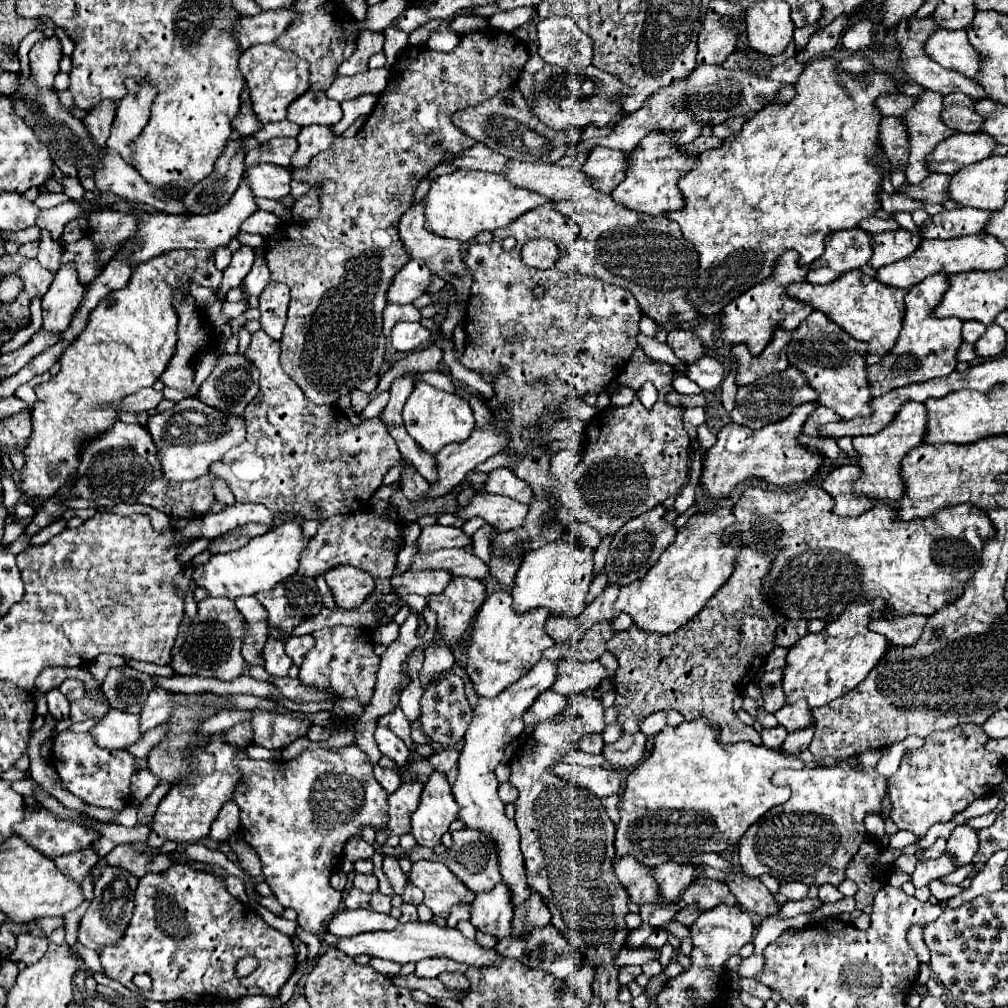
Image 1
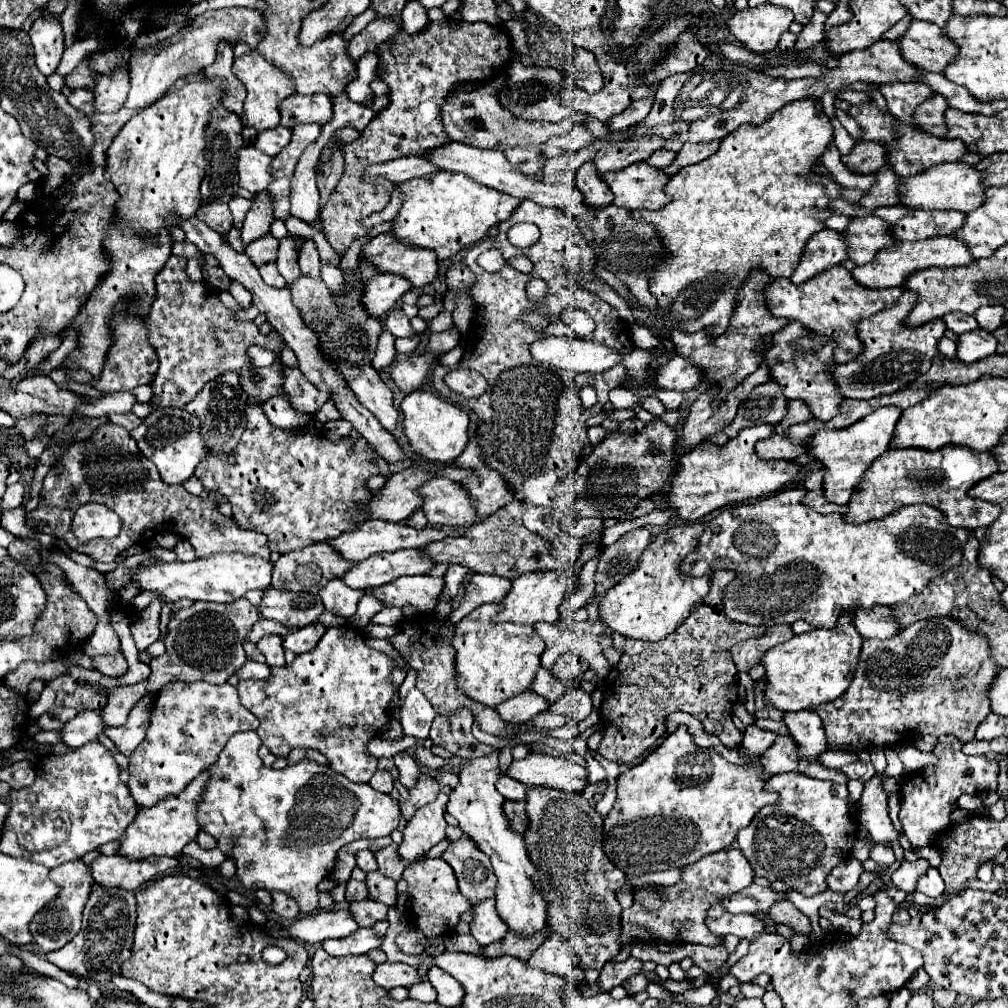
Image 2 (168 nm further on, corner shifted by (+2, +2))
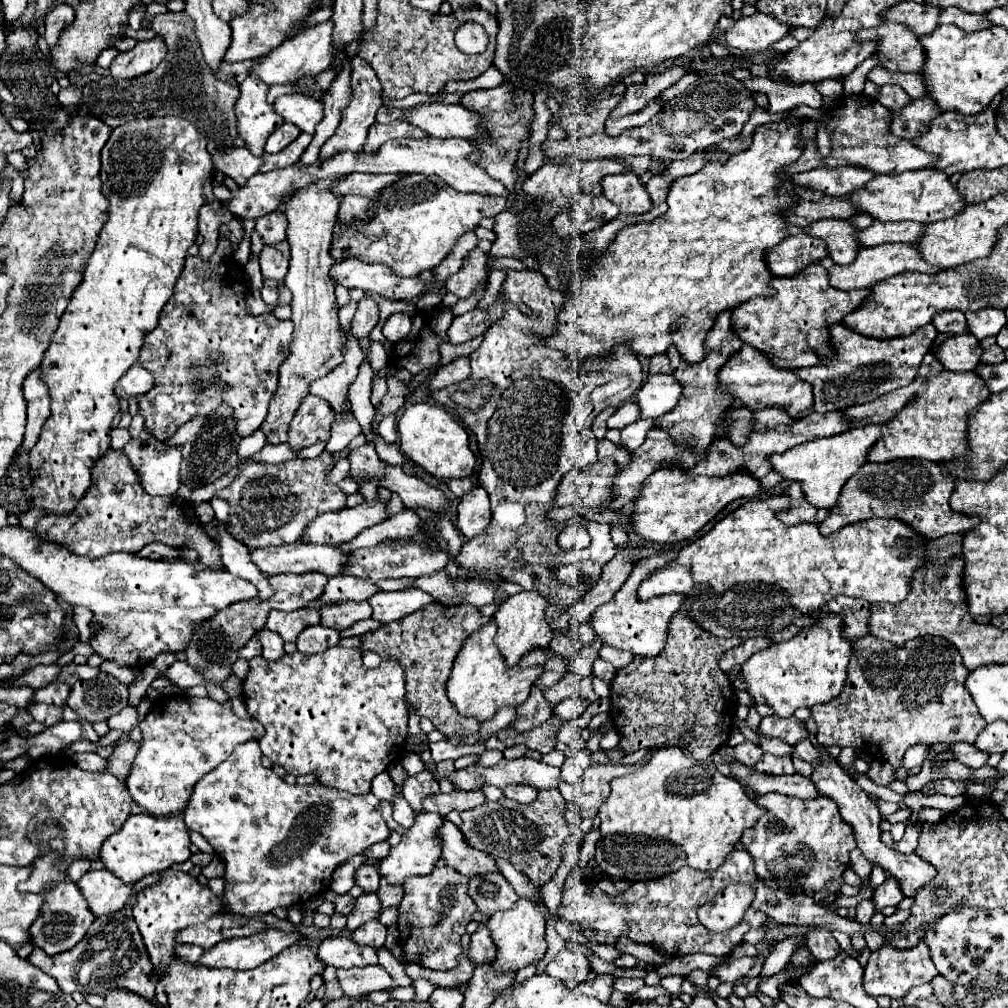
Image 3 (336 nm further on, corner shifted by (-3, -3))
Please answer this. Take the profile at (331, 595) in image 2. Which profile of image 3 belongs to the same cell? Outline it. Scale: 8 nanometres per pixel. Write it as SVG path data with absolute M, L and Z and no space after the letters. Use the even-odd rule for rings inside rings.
M329 602L321 606L321 624L337 630L345 630L357 620L371 618L371 606L369 602Z

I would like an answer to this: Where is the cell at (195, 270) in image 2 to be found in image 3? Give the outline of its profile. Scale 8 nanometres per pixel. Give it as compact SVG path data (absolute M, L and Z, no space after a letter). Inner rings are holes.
M213 200L199 210L199 234L203 236L203 244L199 246L201 258L207 258L215 252L217 238L219 238L219 226L223 222L231 222L233 218L235 216L231 214L231 210L219 200Z

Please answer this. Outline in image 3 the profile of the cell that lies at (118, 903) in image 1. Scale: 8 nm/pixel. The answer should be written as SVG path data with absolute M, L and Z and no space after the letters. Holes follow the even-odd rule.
M121 910L95 918L91 928L87 930L85 938L71 950L61 952L57 956L47 956L43 950L35 948L29 956L29 962L41 968L45 974L53 976L63 992L85 992L87 994L101 994L105 996L111 990L131 990L147 1000L155 998L153 984L149 982L149 974L153 966L149 964L149 956L145 944L141 940L139 928L133 916L123 914Z

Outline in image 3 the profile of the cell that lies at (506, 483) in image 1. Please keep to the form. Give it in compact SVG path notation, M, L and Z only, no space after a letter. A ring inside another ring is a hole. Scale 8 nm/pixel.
M475 484L471 492L467 492L457 510L457 530L471 538L471 536L477 536L481 534L487 526L489 526L489 520L491 520L491 500L489 500L489 494L483 490L481 484Z

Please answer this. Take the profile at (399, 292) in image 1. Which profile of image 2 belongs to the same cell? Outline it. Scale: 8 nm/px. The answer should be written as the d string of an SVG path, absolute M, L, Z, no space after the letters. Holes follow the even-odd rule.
M376 275L376 279L370 279L368 287L364 287L360 303L364 303L364 309L370 315L382 317L382 313L394 309L406 291L410 291L410 285L400 275Z

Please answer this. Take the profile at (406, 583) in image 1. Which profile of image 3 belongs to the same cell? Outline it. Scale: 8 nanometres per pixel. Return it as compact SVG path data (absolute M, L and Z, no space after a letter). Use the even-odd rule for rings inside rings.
M407 588L407 590L395 590L395 592L377 592L377 596L369 598L369 604L373 608L373 620L379 622L393 622L401 620L403 616L409 616L427 604L435 604L437 600L429 596L427 592L419 588Z

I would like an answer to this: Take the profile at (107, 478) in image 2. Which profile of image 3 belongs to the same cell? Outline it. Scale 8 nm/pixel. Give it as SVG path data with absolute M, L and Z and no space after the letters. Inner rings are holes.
M109 448L91 468L91 486L89 490L85 492L85 496L77 502L75 510L69 512L67 516L65 514L51 514L51 512L45 512L43 508L33 508L33 510L27 510L23 514L19 514L19 524L25 526L27 530L31 532L37 532L41 538L49 540L49 542L55 542L55 544L61 544L65 546L69 552L77 554L77 556L85 556L85 558L103 558L107 554L113 554L113 552L129 552L129 554L137 554L143 546L151 544L151 542L165 542L169 546L175 546L175 548L193 548L195 544L199 544L201 536L207 538L207 568L211 570L221 570L223 568L223 560L221 560L221 548L219 548L219 542L213 540L209 534L205 536L203 528L201 528L201 522L199 518L195 516L195 510L189 502L181 500L181 498L155 498L151 494L147 494L141 486L141 476L139 472L131 466L127 454L123 450L113 450Z

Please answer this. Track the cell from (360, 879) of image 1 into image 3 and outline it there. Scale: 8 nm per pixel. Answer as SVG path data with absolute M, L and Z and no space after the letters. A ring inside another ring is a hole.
M327 890L325 892L325 900L331 900L335 904L335 912L339 914L349 914L355 906L355 900L349 896L349 894L335 894L333 890Z

